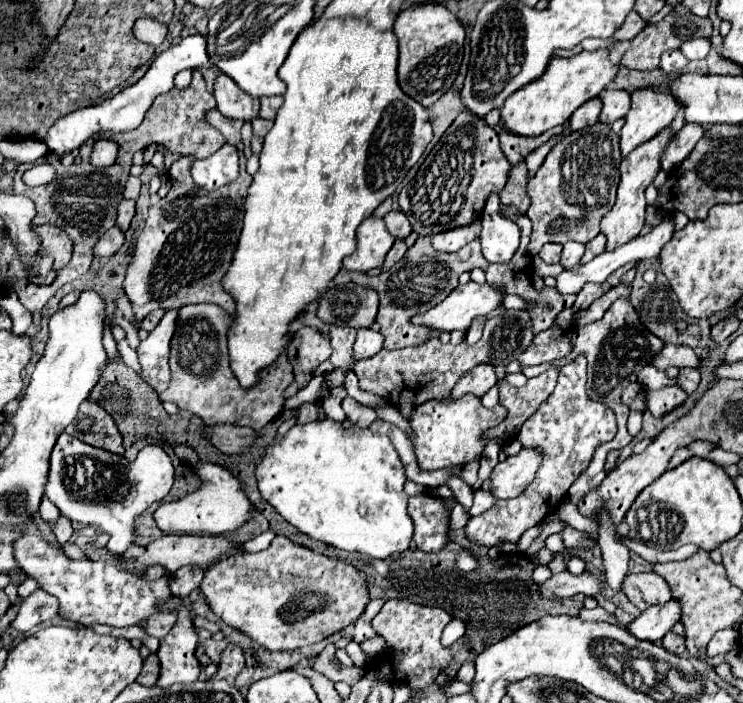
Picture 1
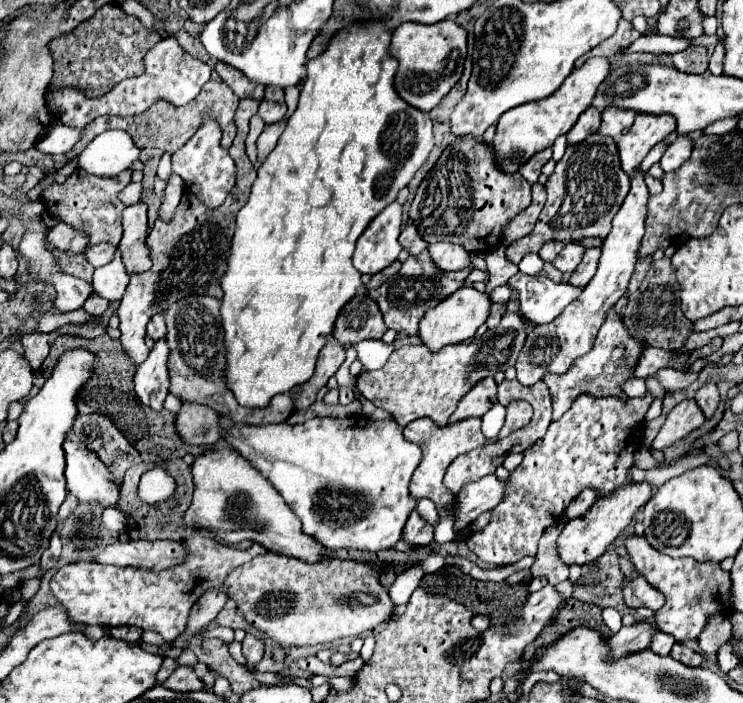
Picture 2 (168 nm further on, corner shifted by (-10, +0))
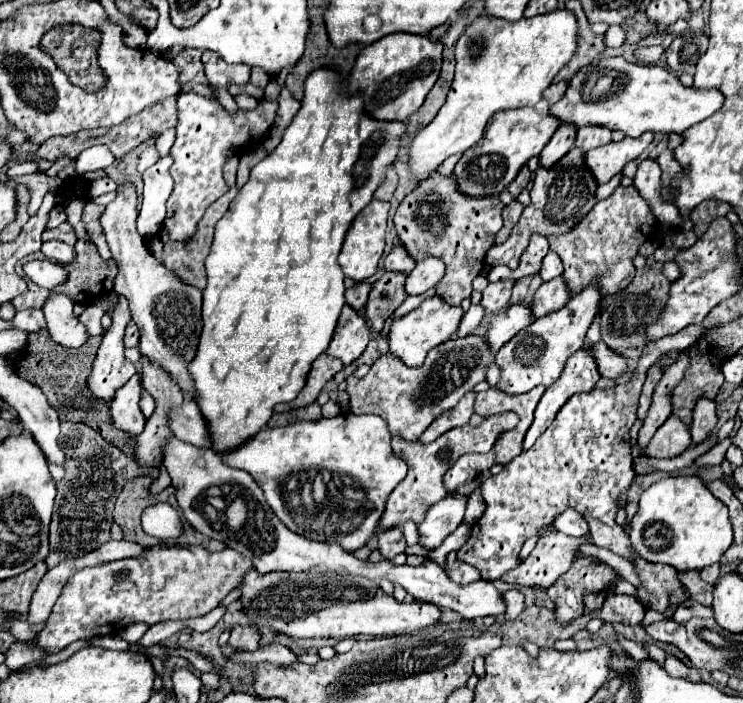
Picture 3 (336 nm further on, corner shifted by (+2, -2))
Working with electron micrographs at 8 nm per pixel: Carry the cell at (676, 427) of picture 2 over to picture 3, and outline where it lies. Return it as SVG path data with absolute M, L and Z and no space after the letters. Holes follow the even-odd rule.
M670 414L670 418L656 430L648 446L636 444L632 448L632 456L652 456L652 458L674 458L682 454L688 446L692 444L690 440L690 426L678 418L676 414Z

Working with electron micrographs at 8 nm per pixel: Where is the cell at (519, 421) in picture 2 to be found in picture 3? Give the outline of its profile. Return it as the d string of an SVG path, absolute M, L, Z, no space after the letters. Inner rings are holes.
M510 410L510 412L502 412L502 414L486 418L478 428L474 428L470 424L452 428L430 444L422 444L418 440L408 442L400 436L392 436L392 450L396 450L396 454L400 454L408 462L408 476L388 496L384 518L380 520L380 528L402 526L406 520L422 522L426 516L426 510L430 506L434 506L438 500L442 500L446 494L444 484L442 484L444 470L448 470L448 466L452 462L456 462L456 458L460 458L466 452L490 452L494 448L496 440L500 438L500 434L516 428L518 422L520 422L520 416Z

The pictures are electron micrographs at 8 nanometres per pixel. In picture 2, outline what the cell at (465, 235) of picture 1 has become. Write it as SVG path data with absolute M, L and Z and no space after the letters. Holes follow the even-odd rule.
M438 242L438 244L428 246L428 252L436 268L440 268L442 272L458 272L470 266L470 254L458 244Z

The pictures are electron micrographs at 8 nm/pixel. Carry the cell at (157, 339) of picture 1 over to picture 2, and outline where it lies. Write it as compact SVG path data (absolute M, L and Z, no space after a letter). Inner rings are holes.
M158 340L146 362L142 362L134 374L134 390L142 404L152 410L162 410L162 402L170 388L168 378L168 346L166 340Z

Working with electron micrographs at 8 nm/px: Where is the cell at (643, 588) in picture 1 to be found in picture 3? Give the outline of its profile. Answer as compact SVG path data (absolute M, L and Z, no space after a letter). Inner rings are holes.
M612 594L604 600L600 610L600 618L604 622L624 622L624 624L640 624L644 618L644 606L628 594Z

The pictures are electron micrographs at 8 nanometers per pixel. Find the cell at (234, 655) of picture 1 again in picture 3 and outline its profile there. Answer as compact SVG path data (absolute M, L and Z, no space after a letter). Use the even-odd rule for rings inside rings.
M234 626L230 632L230 640L228 644L232 644L234 648L244 648L244 652L254 652L258 650L258 640L260 640L260 632L252 626Z

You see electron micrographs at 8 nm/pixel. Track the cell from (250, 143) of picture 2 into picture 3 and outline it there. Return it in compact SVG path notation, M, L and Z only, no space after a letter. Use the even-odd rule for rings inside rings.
M214 88L214 90L218 90L218 102L228 110L228 112L238 112L238 108L234 108L234 98L228 94L228 90L226 88Z

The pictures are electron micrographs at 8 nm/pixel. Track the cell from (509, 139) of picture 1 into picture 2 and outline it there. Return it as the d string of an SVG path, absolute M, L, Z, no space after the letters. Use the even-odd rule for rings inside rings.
M546 148L546 150L538 152L536 156L532 156L532 158L530 158L522 168L520 168L520 174L522 174L530 184L538 182L540 170L542 170L542 166L544 166L550 158L552 158L552 150L550 150L550 148Z

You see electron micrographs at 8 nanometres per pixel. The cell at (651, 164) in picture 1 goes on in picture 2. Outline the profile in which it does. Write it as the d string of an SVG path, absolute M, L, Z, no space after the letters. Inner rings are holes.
M638 174L632 180L632 188L620 206L618 214L612 220L612 232L606 236L606 244L602 246L602 256L594 278L588 282L584 292L564 308L564 312L552 320L550 324L536 326L528 330L524 348L518 356L516 370L518 382L524 386L532 386L540 382L546 374L564 374L572 366L572 362L584 356L594 346L594 338L602 328L608 310L620 300L626 292L628 280L634 272L636 264L636 250L640 248L640 240L644 236L644 218L646 218L646 202L648 202L648 188L644 184L644 174Z

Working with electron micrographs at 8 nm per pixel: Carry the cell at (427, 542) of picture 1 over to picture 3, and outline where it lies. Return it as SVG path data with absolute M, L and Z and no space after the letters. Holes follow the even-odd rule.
M388 528L378 532L378 550L382 552L384 558L392 560L396 554L406 550L406 540L400 528Z

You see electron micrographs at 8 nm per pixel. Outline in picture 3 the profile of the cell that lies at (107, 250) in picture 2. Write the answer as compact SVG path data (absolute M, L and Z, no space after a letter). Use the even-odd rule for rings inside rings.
M48 240L42 244L42 252L46 258L50 260L56 260L60 264L70 264L76 260L76 252L72 246L64 244L64 242L58 242L58 240Z

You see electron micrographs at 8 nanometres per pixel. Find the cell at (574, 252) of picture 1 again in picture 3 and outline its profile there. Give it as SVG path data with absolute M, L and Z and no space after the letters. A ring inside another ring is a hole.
M548 252L546 256L544 256L544 262L542 262L542 270L540 270L540 276L548 282L548 280L552 280L552 278L556 278L556 276L560 276L562 274L562 262L560 262L560 256L556 256L554 252Z

